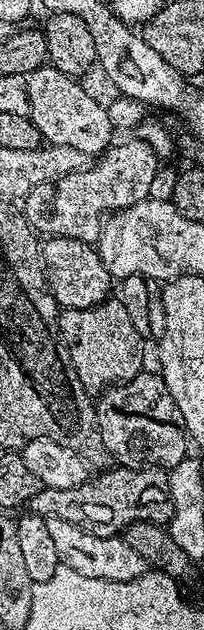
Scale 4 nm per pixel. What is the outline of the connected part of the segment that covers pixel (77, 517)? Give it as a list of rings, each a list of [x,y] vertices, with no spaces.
[[[114,465],[98,476],[90,477],[88,482],[79,484],[79,488],[51,488],[44,487],[27,504],[30,514],[40,514],[42,518],[58,518],[67,520],[67,524],[75,524],[83,532],[91,536],[103,536],[104,538],[116,538],[124,535],[126,528],[131,524],[140,522],[168,523],[171,518],[171,478],[162,467],[142,466],[140,470],[130,466]]]

